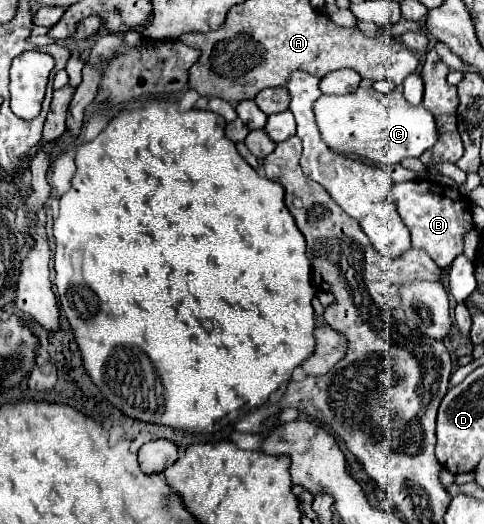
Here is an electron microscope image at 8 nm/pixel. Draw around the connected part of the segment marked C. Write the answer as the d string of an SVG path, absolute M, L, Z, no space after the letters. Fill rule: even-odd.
M338 69L320 79L320 91L324 95L314 103L314 115L322 141L332 151L342 155L354 153L388 167L406 157L420 157L436 143L438 131L434 115L426 111L424 105L410 105L402 97L402 91L384 95L372 87L360 89L360 79L362 77L352 69Z

